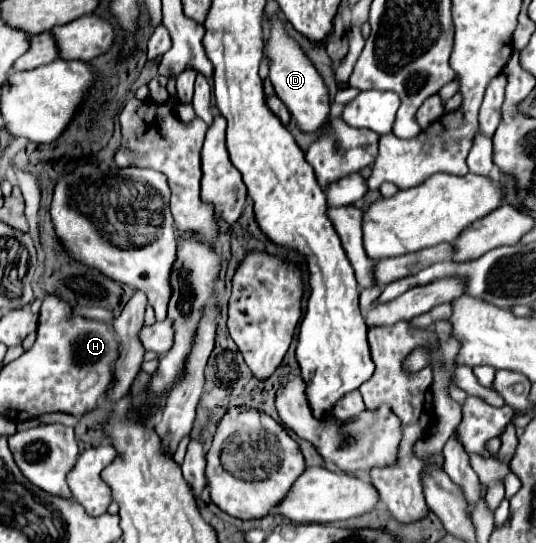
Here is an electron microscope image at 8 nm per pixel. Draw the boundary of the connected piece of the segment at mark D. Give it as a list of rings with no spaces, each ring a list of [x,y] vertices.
[[[273,18],[269,26],[269,34],[265,40],[265,54],[271,60],[271,72],[269,78],[273,82],[275,92],[283,100],[283,104],[289,108],[291,116],[297,122],[297,128],[301,132],[309,134],[321,134],[323,128],[329,126],[331,122],[331,104],[329,104],[329,90],[321,78],[321,74],[315,70],[315,66],[309,62],[309,58],[303,54],[299,44],[289,38],[283,30],[283,24]]]

